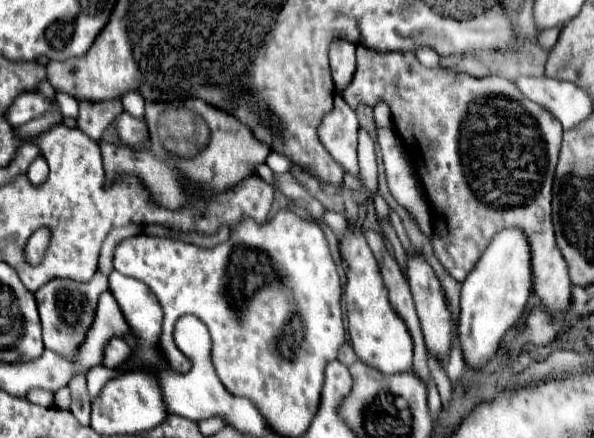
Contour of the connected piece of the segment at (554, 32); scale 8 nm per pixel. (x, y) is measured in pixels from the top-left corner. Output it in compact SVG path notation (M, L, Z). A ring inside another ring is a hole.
M554 26L554 28L548 28L548 30L540 32L540 36L538 36L540 46L544 46L546 50L552 50L552 48L554 48L554 44L556 44L556 40L558 40L560 30L562 30L562 26Z

